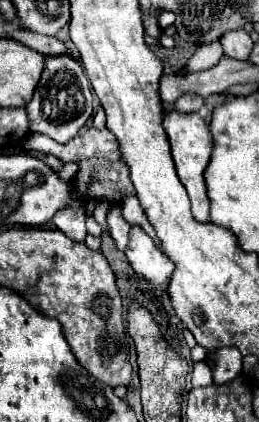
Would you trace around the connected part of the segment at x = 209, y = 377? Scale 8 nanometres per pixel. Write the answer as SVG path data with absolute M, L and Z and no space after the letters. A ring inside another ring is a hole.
M197 362L193 364L193 386L209 386L213 384L213 372L205 362Z

